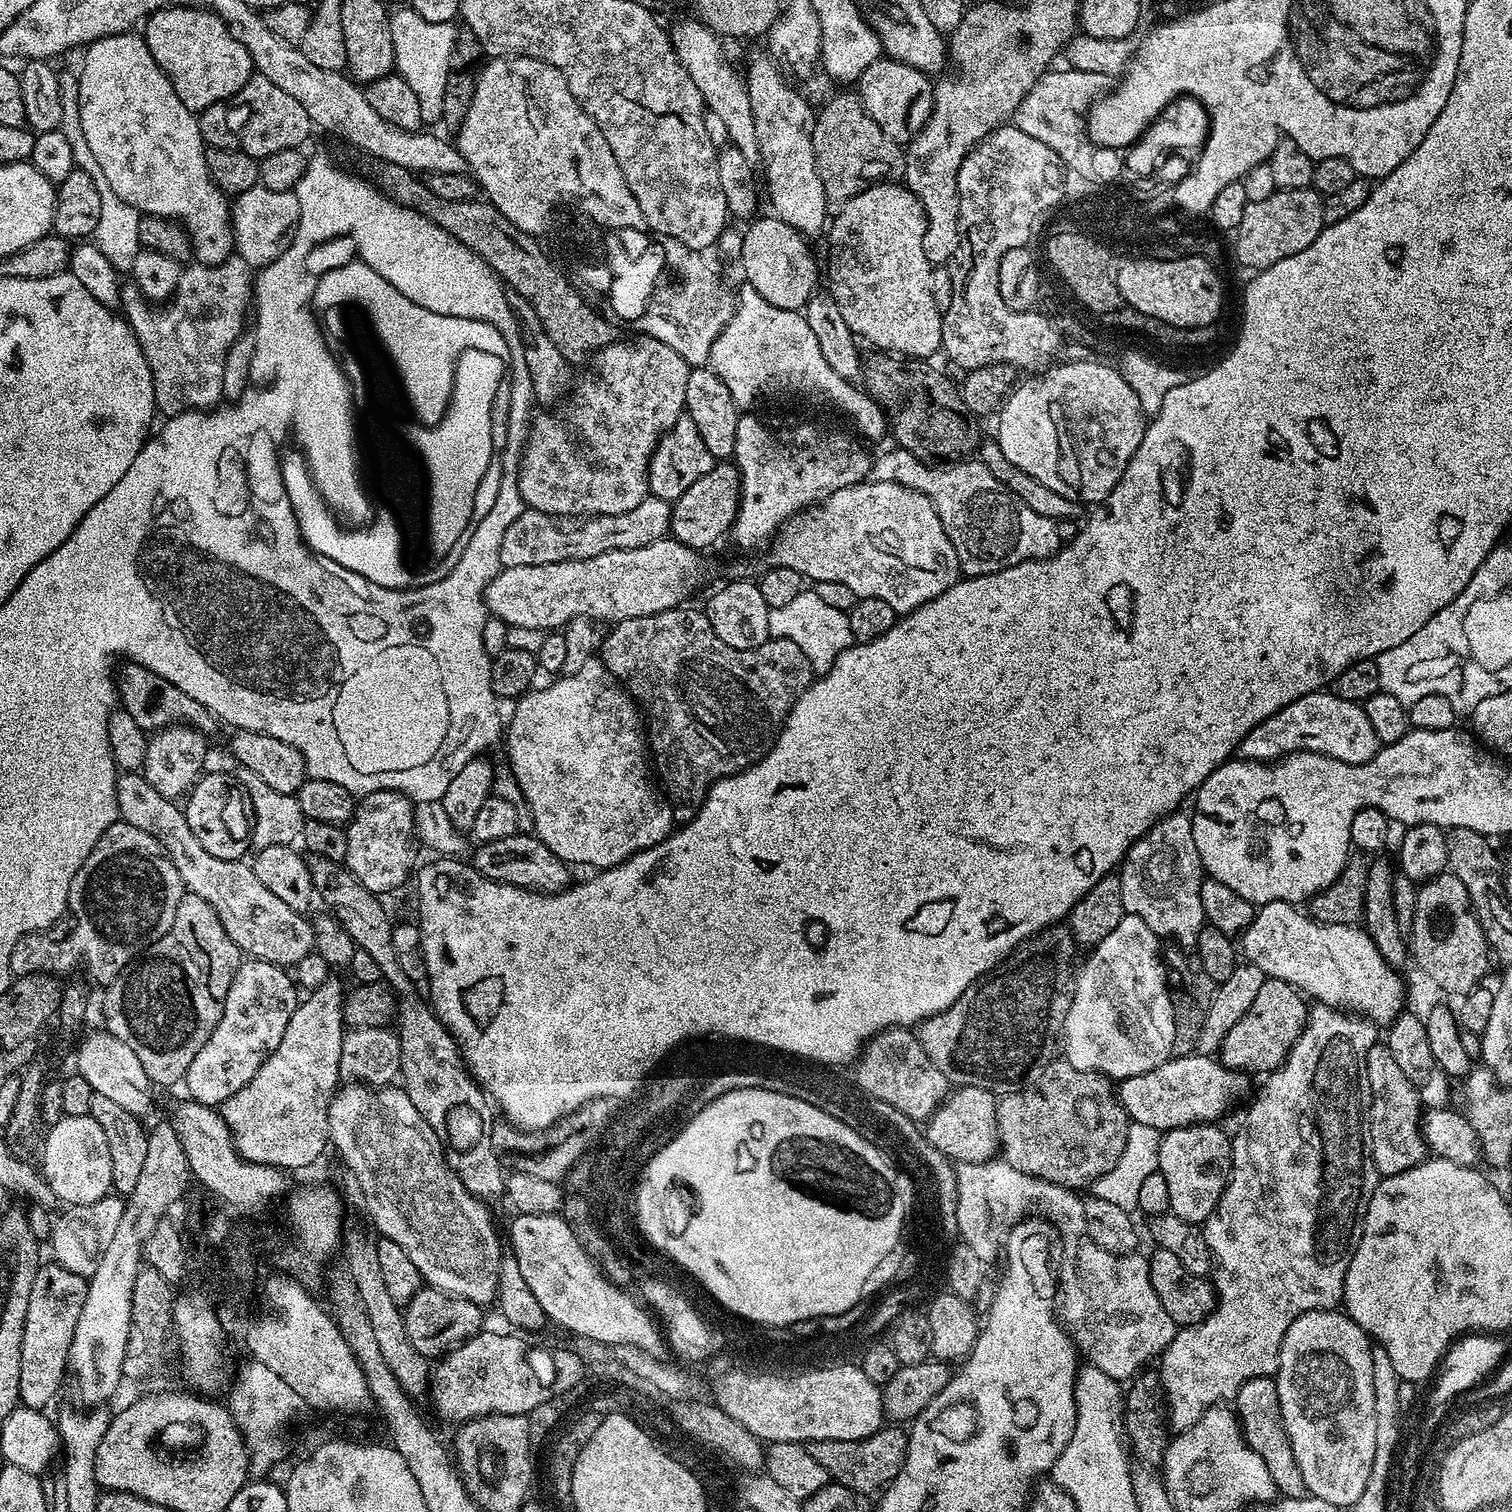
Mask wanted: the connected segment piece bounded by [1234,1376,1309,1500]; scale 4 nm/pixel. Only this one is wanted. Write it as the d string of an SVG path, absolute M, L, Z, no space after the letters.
M1271 1376L1250 1378L1238 1389L1234 1397L1234 1411L1240 1422L1240 1430L1244 1440L1266 1462L1266 1470L1270 1470L1270 1478L1274 1482L1277 1493L1290 1500L1302 1500L1309 1495L1302 1470L1298 1470L1298 1462L1294 1458L1294 1450L1290 1446L1290 1438L1284 1429L1282 1410L1278 1402L1278 1386Z

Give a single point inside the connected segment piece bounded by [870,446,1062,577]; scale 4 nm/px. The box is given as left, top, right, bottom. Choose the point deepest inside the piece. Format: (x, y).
(991, 529)

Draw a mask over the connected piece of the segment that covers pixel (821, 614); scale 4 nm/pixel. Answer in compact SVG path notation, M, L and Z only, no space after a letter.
M801 590L786 606L778 606L768 613L770 618L770 633L775 639L789 640L806 654L813 673L823 674L832 669L832 663L847 648L851 648L854 641L847 611L834 609L822 602L813 590Z

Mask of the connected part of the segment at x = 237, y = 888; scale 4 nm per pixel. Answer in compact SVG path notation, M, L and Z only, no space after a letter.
M121 771L116 777L116 789L119 819L130 826L138 826L138 830L146 830L146 834L153 836L164 847L185 889L191 895L202 898L202 902L210 902L214 914L218 914L218 922L222 922L222 930L230 934L234 946L238 946L245 957L281 966L295 966L314 951L313 921L290 910L286 902L266 890L247 859L227 860L209 854L202 842L198 842L194 830L190 830L183 807L175 799L158 794L158 790L144 777L143 771Z

